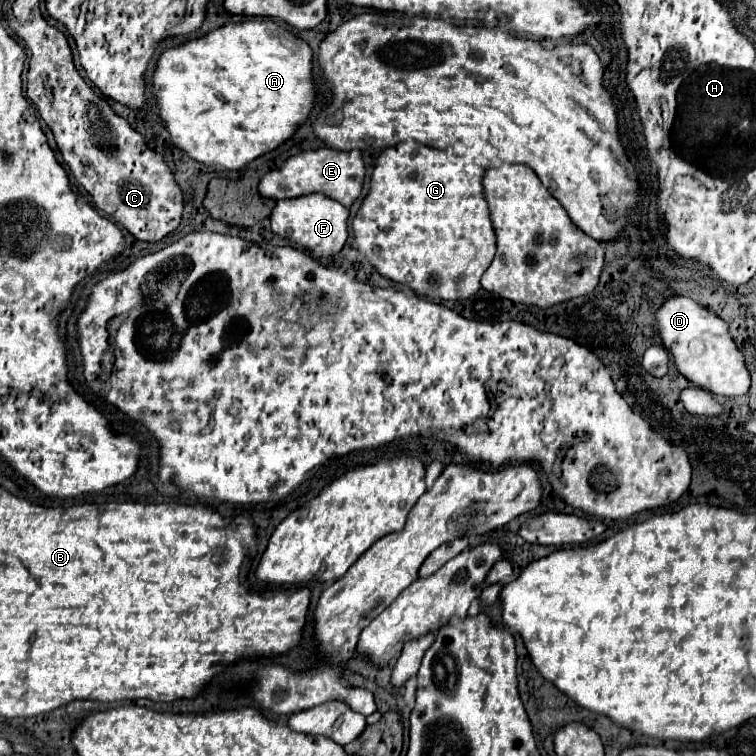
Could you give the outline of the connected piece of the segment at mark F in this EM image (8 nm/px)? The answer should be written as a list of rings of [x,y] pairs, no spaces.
[[[323,193],[293,197],[293,199],[281,199],[271,211],[271,231],[281,235],[287,241],[293,241],[307,249],[313,257],[327,257],[335,255],[343,249],[347,241],[347,217],[349,211],[341,203],[325,197]]]

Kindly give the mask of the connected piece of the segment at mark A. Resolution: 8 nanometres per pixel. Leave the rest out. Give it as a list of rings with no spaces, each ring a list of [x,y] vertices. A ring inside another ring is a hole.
[[[249,19],[227,23],[203,37],[187,39],[165,49],[153,71],[151,93],[173,145],[203,165],[237,171],[287,141],[297,125],[309,117],[317,101],[311,67],[311,47],[285,25],[273,19]]]

